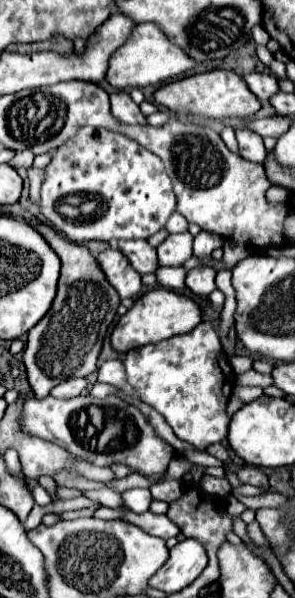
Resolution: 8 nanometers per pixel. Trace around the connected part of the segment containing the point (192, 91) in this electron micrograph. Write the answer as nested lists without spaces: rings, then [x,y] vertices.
[[[216,69],[216,71],[172,81],[172,83],[160,87],[158,91],[154,91],[154,101],[172,111],[186,113],[186,115],[198,115],[204,119],[226,119],[226,117],[246,119],[262,107],[258,103],[258,99],[254,99],[254,95],[250,95],[250,89],[246,87],[244,79],[240,75],[236,75],[234,71],[226,71],[226,69]]]

